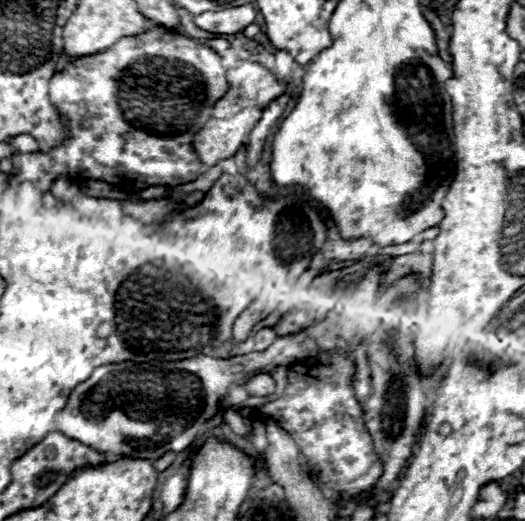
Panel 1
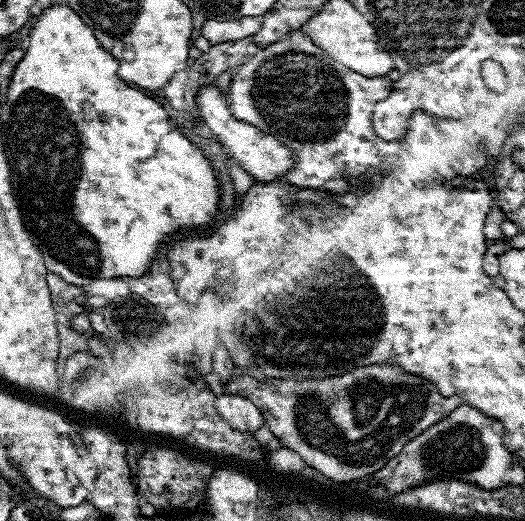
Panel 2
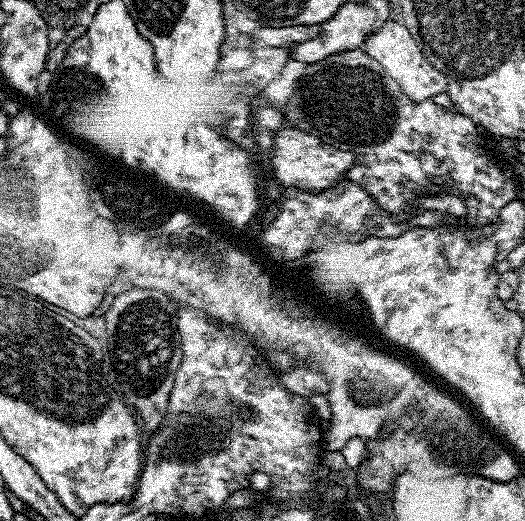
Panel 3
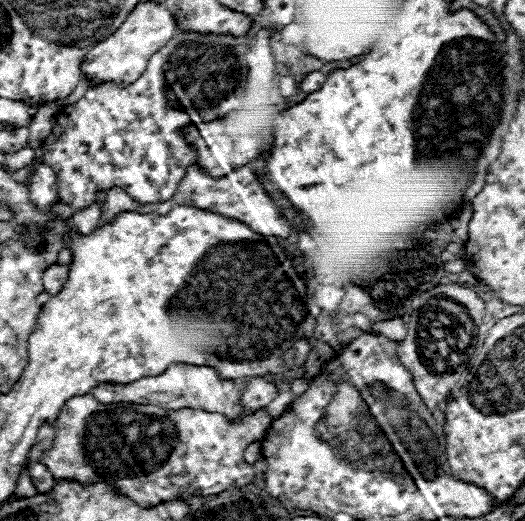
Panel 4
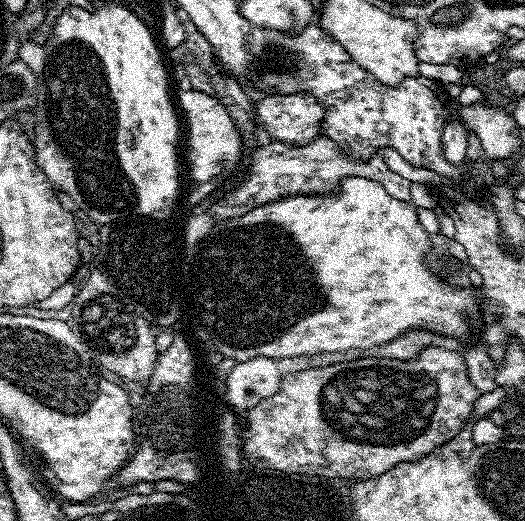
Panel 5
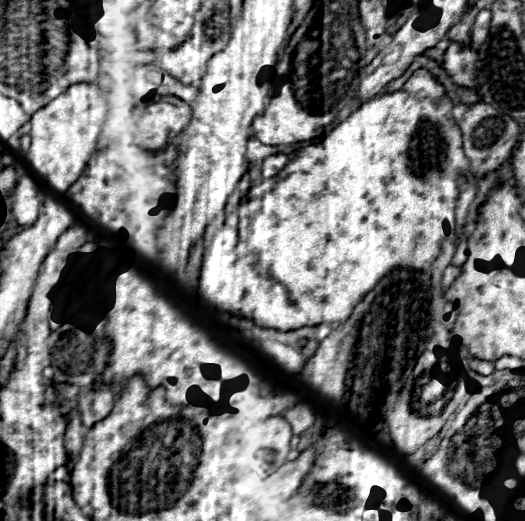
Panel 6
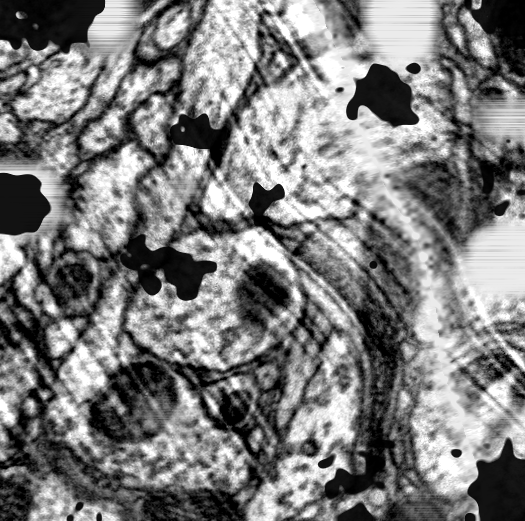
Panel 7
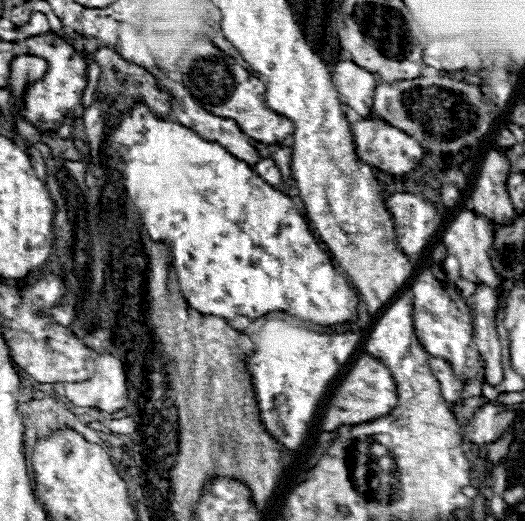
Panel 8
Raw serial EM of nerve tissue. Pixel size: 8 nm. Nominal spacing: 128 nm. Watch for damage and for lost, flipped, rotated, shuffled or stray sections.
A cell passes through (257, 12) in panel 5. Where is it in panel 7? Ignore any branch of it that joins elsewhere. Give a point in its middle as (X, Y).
(174, 26)

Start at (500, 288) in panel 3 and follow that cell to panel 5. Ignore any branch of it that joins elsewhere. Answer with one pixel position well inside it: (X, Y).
(449, 261)

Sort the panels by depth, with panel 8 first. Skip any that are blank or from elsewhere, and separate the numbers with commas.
8, 7, 6, 5, 4, 3, 2, 1

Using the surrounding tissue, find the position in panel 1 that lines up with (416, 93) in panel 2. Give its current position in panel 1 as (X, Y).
(36, 104)

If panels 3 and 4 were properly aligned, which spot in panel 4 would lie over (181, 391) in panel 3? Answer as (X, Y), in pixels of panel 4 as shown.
(406, 391)

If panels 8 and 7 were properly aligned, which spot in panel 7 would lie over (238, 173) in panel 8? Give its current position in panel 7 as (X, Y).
(304, 84)

